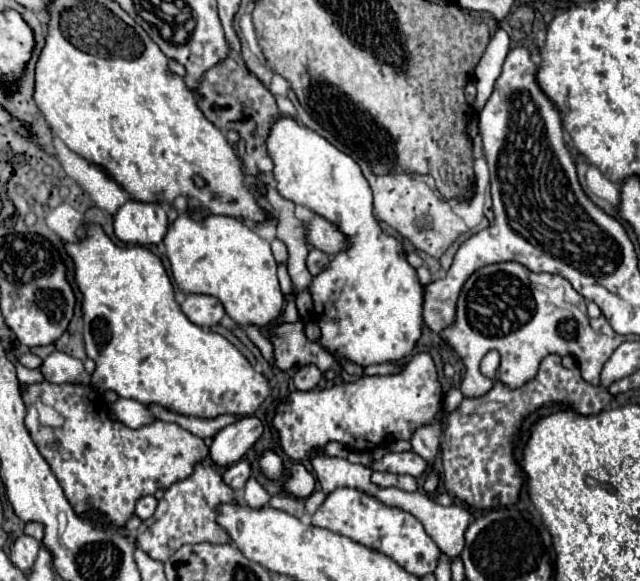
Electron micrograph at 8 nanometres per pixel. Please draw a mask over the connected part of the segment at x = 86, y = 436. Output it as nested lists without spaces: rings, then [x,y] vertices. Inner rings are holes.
[[[41,381],[39,385],[21,389],[25,389],[23,401],[27,405],[25,421],[29,425],[29,433],[39,453],[51,465],[51,471],[59,479],[69,503],[73,509],[81,509],[85,501],[93,501],[93,509],[97,509],[97,513],[109,521],[109,527],[125,527],[133,517],[133,505],[141,497],[153,495],[157,489],[167,489],[169,485],[183,481],[189,477],[189,473],[193,473],[195,465],[203,463],[209,455],[203,439],[177,423],[155,419],[139,429],[129,429],[119,421],[111,421],[103,395],[99,395],[91,385],[51,385]],[[37,399],[43,405],[57,407],[57,411],[65,417],[65,423],[59,429],[39,425],[35,407]],[[53,437],[57,437],[61,447],[71,453],[71,459],[63,459],[59,453],[47,447]]]

